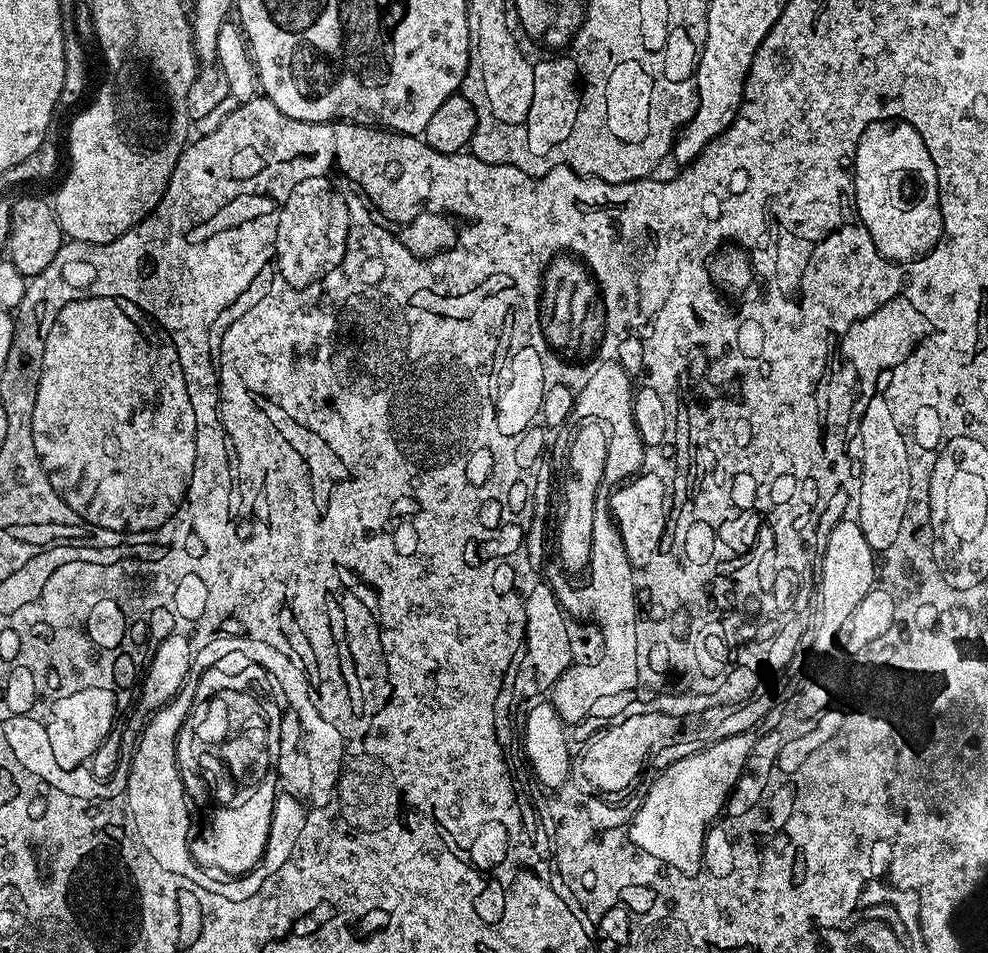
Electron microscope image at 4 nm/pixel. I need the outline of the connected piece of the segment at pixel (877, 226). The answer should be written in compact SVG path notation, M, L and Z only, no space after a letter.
M876 116L876 120L868 120L868 124L860 128L860 136L856 136L856 148L852 148L848 184L852 184L852 216L856 216L856 228L864 228L864 236L868 236L868 244L872 244L872 252L876 252L876 260L884 260L884 264L892 264L892 268L924 264L924 260L932 260L932 256L940 252L940 244L948 240L948 212L944 212L944 200L948 200L948 192L944 192L944 184L940 184L940 164L936 164L936 156L932 156L932 144L928 144L928 136L924 136L924 128L920 128L916 120L908 120L908 116Z

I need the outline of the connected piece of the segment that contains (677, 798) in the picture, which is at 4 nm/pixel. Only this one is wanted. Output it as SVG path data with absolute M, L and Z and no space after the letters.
M736 736L736 740L716 744L716 748L712 748L712 752L704 752L704 756L676 764L676 768L667 772L668 776L652 788L652 796L648 796L644 812L636 816L636 824L632 824L636 843L648 848L648 852L656 852L656 856L664 856L664 860L672 860L672 864L680 864L680 868L696 868L704 824L712 820L712 812L720 808L724 792L732 788L732 780L736 780L736 772L740 772L740 764L744 764L748 748L752 748L752 736Z

